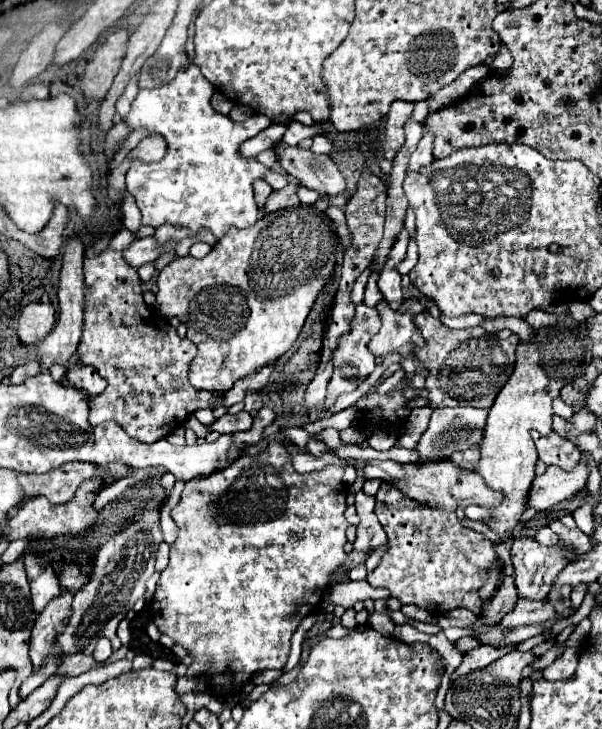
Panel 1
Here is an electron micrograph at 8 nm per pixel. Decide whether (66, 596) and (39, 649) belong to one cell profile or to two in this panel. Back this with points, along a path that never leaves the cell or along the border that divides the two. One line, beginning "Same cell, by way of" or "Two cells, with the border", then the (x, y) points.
Same cell, by way of (39, 624)

